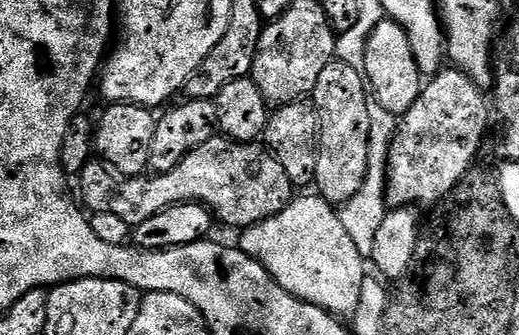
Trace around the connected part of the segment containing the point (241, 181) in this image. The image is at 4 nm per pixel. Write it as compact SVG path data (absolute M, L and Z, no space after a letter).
M216 134L208 142L192 150L192 154L188 154L188 158L184 158L184 162L176 166L176 170L141 176L125 176L120 174L120 170L116 170L116 166L112 166L106 160L91 158L84 166L84 170L78 173L76 183L82 191L81 203L91 213L117 214L131 226L148 222L148 218L177 204L204 204L219 225L227 224L230 228L245 230L254 224L263 224L269 216L280 214L296 196L295 184L288 178L284 166L280 166L273 152L267 150L261 143L241 144L221 134Z

